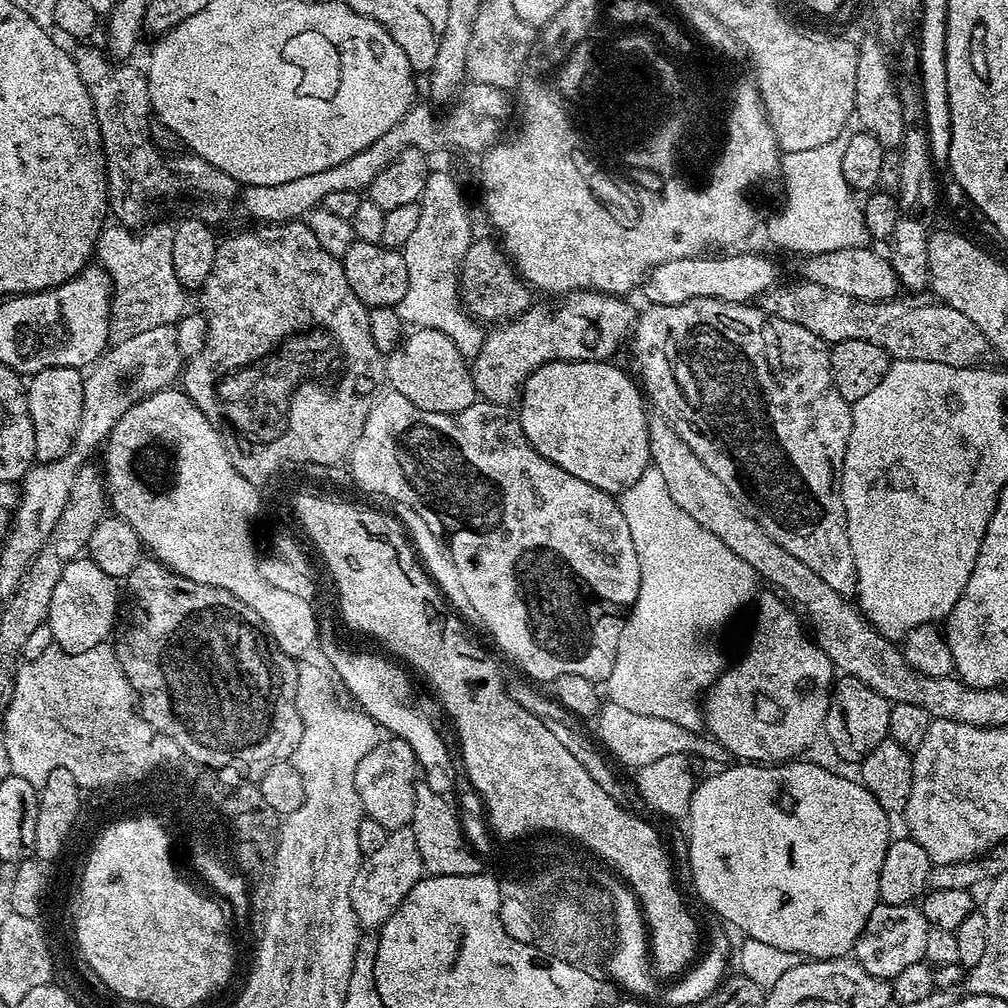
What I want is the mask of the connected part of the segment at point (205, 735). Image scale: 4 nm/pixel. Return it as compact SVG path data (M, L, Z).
M155 558L141 559L127 576L126 584L128 589L125 592L123 589L122 592L122 619L114 632L114 647L118 662L138 701L138 711L146 722L150 722L154 731L168 737L184 756L200 764L263 770L279 760L291 761L296 755L296 748L302 742L304 733L304 723L296 709L294 660L293 657L273 647L261 627L260 617L254 614L254 610L250 610L250 606L246 606L241 600L234 598L234 594L222 590L219 586L199 584L190 578L180 576Z

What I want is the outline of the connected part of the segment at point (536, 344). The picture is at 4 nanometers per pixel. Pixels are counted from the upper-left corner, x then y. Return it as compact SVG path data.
M581 290L567 293L564 300L553 312L547 312L544 308L533 306L521 316L500 322L491 333L485 335L478 354L471 361L472 378L477 393L491 404L511 405L519 397L524 384L542 365L559 360L602 360L605 362L613 359L612 355L624 344L624 339L631 337L638 315L637 309L632 309L627 304L627 299L605 294L602 292L590 292Z

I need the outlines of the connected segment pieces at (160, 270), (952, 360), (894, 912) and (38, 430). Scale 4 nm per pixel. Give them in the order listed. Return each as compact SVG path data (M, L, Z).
M112 223L101 230L94 253L99 267L108 269L108 277L112 280L109 337L113 341L125 340L142 334L142 330L154 330L159 324L175 325L186 312L186 289L174 274L173 225L156 224L153 228L133 230Z
M808 281L799 282L790 286L777 285L761 297L760 307L769 317L782 318L817 334L829 345L840 341L874 342L874 346L882 346L892 360L917 360L918 362L942 362L946 366L955 368L974 368L981 363L984 355L989 355L990 345L982 330L962 314L962 310L954 310L954 306L943 302L920 304L915 308L912 304L903 304L900 298L866 302L842 292L832 291L824 286Z
M915 903L882 904L870 910L866 926L856 939L854 958L872 976L892 981L906 966L914 966L924 960L926 934L930 925L923 911Z
M51 368L36 373L27 381L28 409L34 422L36 460L57 460L70 450L78 422L82 418L83 375L74 368Z

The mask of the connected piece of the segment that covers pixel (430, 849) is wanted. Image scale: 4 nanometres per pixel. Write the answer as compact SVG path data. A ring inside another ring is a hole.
M417 783L410 827L414 830L414 842L418 842L418 854L422 854L424 871L429 876L479 876L482 872L481 857L466 846L457 809L446 801L427 784Z

